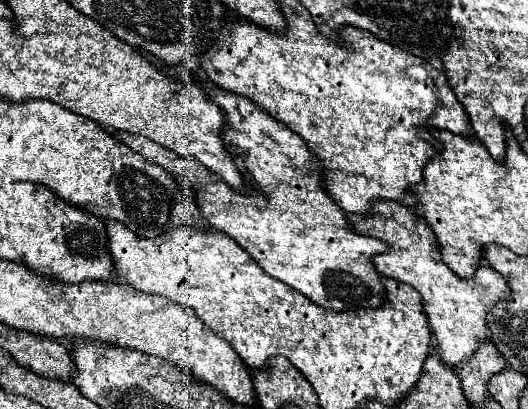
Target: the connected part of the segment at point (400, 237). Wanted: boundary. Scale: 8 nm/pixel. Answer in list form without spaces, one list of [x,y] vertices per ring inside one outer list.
[[[379,203],[379,207],[375,207],[373,211],[373,217],[367,217],[367,219],[357,219],[357,221],[351,221],[355,231],[359,233],[365,233],[365,235],[371,235],[371,237],[379,237],[383,239],[391,249],[383,255],[377,255],[373,259],[373,263],[377,265],[377,271],[381,275],[387,275],[399,283],[405,283],[405,285],[411,285],[413,289],[417,289],[423,297],[423,307],[425,307],[425,313],[429,317],[429,323],[433,327],[433,333],[437,337],[437,353],[443,361],[445,367],[457,371],[459,365],[467,359],[471,359],[479,345],[483,343],[489,343],[489,325],[487,325],[487,313],[503,299],[509,297],[509,283],[503,275],[499,275],[497,271],[493,271],[489,265],[481,265],[479,271],[475,273],[475,279],[461,279],[457,277],[441,259],[441,249],[437,245],[437,237],[433,233],[433,229],[421,219],[417,217],[415,213],[411,213],[409,209],[405,207],[399,207],[399,203]]]

